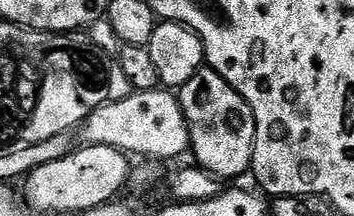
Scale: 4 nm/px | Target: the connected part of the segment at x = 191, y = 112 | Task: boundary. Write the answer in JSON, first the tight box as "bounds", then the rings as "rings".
{"bounds":[177,67,255,179],"rings":[[[210,67],[197,71],[197,75],[178,90],[177,96],[191,126],[190,152],[195,153],[194,164],[220,179],[246,174],[255,146],[255,116],[246,99]]]}

